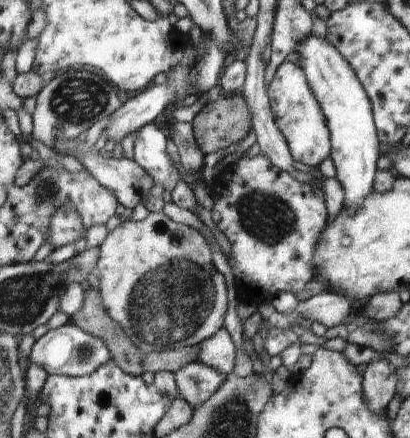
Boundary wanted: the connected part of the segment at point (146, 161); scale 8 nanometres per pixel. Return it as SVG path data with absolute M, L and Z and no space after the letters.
M154 122L139 128L134 142L133 159L149 175L153 183L171 191L180 178L180 166L167 154L167 137Z

